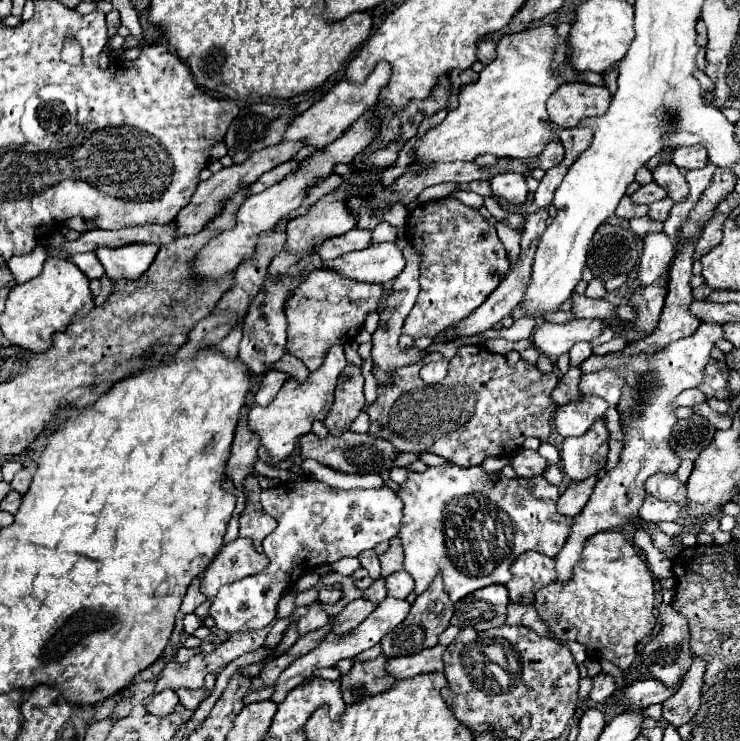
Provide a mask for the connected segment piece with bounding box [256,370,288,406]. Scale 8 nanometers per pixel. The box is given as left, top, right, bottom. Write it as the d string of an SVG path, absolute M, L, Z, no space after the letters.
M270 370L262 376L262 386L256 394L256 404L258 406L268 406L274 396L278 394L278 390L282 388L282 384L288 380L288 376L284 372L278 372L278 370Z

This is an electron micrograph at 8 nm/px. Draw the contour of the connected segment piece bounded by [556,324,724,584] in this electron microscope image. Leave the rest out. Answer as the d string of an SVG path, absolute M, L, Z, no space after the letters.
M700 324L700 328L684 338L678 340L654 354L638 354L632 356L628 364L618 366L614 370L618 370L624 378L626 378L626 388L622 392L620 404L618 404L618 412L628 412L634 404L634 388L638 382L638 376L644 372L650 372L656 376L656 388L652 392L644 394L642 404L638 406L638 418L630 418L626 424L626 438L624 438L624 448L620 452L620 462L618 466L608 472L602 480L598 480L588 504L584 506L584 510L572 520L572 530L570 536L564 544L564 548L560 550L560 554L556 556L556 582L558 584L566 584L572 578L572 570L580 560L582 548L586 544L586 540L598 532L604 530L620 530L626 524L632 524L632 520L638 516L638 510L646 498L644 492L644 482L658 472L676 472L680 466L680 458L668 448L668 438L672 432L672 426L676 424L676 416L674 416L674 398L686 390L686 388L696 388L700 384L700 380L704 378L704 366L710 360L710 350L714 346L714 342L718 338L722 338L722 326L718 324Z

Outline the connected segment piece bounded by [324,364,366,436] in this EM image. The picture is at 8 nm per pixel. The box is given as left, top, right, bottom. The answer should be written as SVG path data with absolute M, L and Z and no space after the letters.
M350 364L344 368L344 372L338 378L334 404L324 420L330 434L338 436L342 432L348 432L352 420L362 412L364 402L366 402L364 400L364 376L360 368Z

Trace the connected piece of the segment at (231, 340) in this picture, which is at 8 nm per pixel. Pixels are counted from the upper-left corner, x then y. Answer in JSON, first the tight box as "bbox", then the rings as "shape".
{"bbox":[216,328,242,360],"shape":[[[234,328],[216,348],[222,352],[222,354],[226,354],[228,358],[232,358],[232,360],[236,360],[236,354],[238,354],[238,344],[240,344],[240,340],[242,340],[242,330],[240,328]]]}

